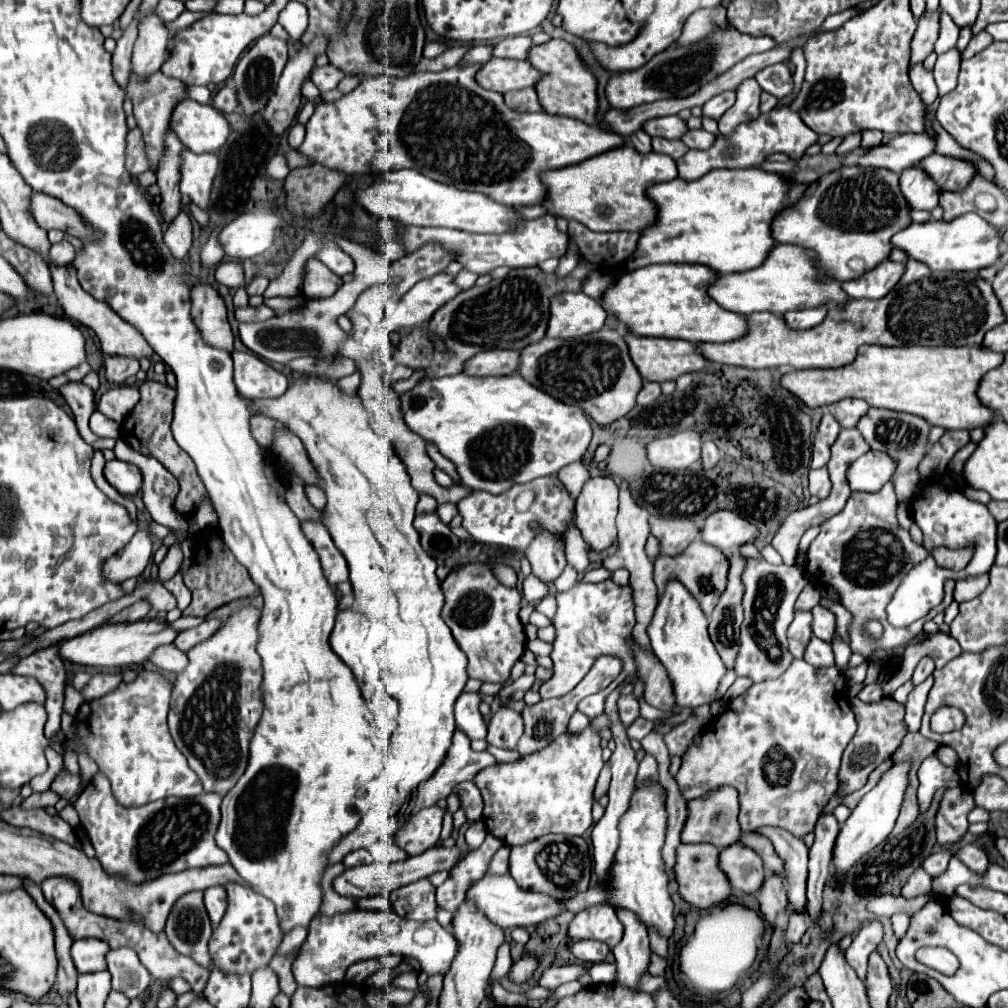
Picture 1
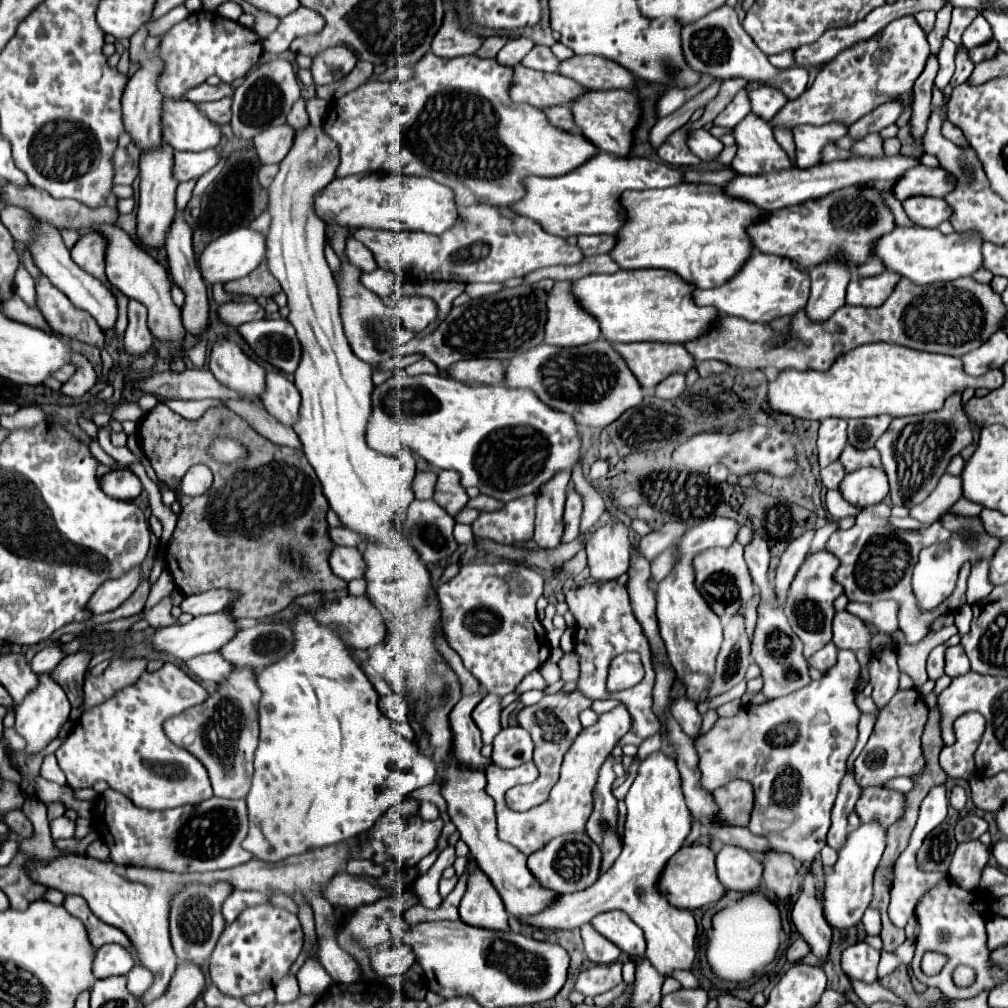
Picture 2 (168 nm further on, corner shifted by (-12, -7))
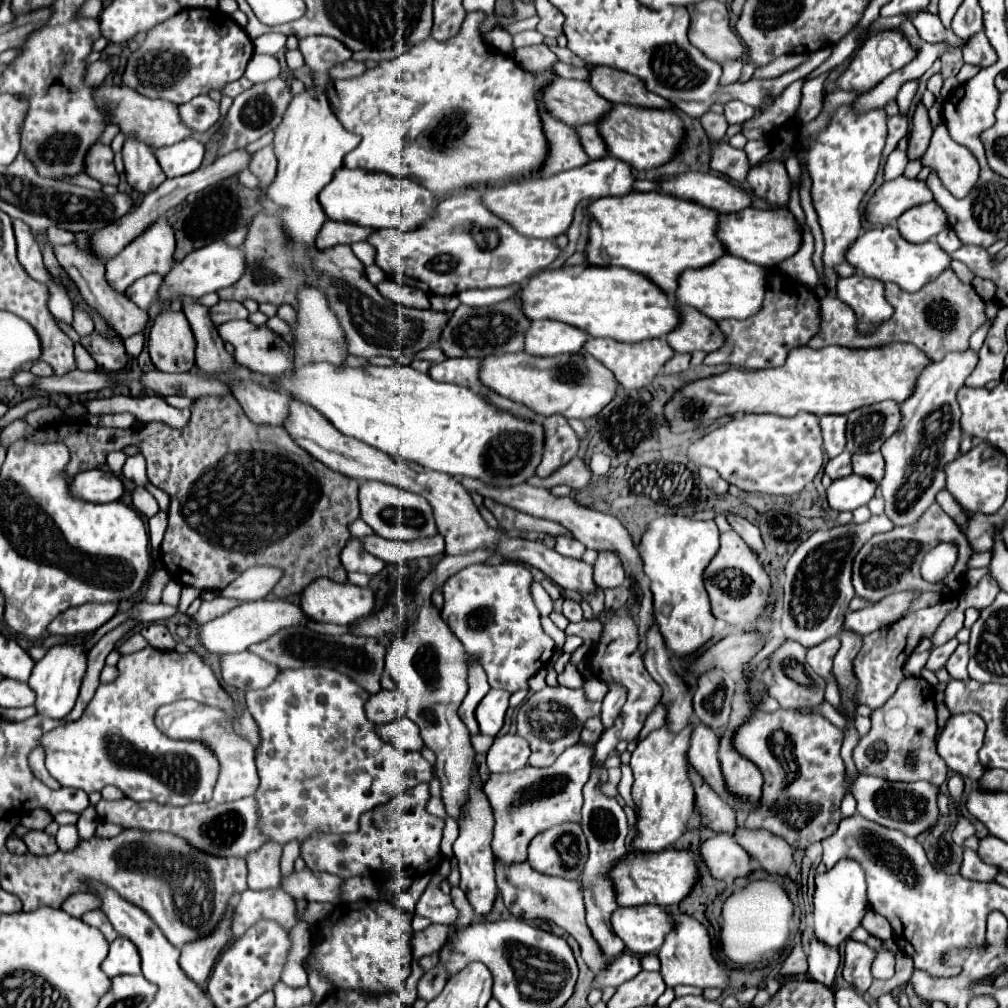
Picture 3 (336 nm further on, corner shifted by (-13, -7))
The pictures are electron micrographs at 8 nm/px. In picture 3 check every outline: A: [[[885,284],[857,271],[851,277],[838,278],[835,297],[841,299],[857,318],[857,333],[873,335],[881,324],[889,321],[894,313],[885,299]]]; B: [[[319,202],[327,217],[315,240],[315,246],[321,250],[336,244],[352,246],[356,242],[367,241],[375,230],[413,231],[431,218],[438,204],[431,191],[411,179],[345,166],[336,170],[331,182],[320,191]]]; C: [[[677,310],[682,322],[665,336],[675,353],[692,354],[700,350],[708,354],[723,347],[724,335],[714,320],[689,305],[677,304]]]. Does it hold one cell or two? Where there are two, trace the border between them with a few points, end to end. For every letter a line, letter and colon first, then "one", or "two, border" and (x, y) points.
A: one
B: two, border (327, 219), (351, 222), (357, 225), (368, 226), (374, 230)
C: one

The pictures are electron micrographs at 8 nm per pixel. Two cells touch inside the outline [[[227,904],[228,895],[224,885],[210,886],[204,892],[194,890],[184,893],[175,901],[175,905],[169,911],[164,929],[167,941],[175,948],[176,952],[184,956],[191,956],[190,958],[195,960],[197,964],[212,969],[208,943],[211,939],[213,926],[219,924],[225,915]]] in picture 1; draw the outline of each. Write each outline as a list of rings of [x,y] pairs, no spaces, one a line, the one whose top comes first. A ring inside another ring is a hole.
[[[224,885],[210,886],[205,889],[204,906],[212,922],[212,925],[217,925],[223,918],[228,904],[228,895]]]
[[[184,893],[171,907],[166,920],[165,935],[176,952],[191,956],[197,964],[212,969],[208,943],[213,925],[204,906],[204,893]]]

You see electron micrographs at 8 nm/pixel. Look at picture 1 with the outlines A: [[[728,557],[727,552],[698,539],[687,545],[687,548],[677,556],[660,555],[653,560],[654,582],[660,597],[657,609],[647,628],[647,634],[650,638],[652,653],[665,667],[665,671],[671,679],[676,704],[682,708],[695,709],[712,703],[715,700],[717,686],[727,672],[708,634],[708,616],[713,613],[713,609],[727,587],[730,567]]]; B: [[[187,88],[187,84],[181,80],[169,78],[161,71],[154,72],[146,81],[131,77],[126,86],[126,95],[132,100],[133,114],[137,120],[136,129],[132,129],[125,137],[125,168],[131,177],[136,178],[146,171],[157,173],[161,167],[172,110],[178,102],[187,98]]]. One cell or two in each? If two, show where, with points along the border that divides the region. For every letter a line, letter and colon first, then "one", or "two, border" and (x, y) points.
A: two, border (662, 595), (666, 582), (669, 579), (675, 578), (696, 599), (700, 608), (707, 616)
B: two, border (136, 129), (141, 134), (148, 170)

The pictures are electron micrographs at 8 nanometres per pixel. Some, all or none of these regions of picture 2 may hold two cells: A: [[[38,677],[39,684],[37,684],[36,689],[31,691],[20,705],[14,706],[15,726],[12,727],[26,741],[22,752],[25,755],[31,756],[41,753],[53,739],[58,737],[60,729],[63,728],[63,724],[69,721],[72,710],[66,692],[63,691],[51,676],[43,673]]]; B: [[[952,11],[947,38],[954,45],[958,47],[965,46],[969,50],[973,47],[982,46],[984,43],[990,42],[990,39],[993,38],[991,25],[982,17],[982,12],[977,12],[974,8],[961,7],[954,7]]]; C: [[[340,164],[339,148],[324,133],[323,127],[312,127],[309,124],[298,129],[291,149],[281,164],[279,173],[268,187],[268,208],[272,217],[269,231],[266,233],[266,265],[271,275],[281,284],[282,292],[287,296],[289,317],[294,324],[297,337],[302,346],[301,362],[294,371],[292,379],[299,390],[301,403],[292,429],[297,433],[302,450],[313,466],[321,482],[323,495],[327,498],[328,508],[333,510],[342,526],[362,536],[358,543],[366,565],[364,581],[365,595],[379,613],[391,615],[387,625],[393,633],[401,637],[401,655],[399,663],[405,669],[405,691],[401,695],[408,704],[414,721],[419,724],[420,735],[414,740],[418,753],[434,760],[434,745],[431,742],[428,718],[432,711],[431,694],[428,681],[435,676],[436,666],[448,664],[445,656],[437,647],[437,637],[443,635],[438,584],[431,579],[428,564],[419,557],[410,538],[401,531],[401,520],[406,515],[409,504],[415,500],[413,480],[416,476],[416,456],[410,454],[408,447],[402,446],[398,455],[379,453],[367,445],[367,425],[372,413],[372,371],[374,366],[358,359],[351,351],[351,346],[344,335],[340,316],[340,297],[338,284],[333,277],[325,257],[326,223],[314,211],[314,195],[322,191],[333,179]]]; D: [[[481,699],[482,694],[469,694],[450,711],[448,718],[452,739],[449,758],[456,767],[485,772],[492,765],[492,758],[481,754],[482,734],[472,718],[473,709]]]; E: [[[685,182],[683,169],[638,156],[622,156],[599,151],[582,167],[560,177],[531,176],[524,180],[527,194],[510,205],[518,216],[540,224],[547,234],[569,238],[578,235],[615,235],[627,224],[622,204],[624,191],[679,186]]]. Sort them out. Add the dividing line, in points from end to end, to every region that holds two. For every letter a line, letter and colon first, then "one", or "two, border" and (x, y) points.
A: one
B: two, border (978, 12), (962, 32), (962, 45)
C: one
D: one
E: one

